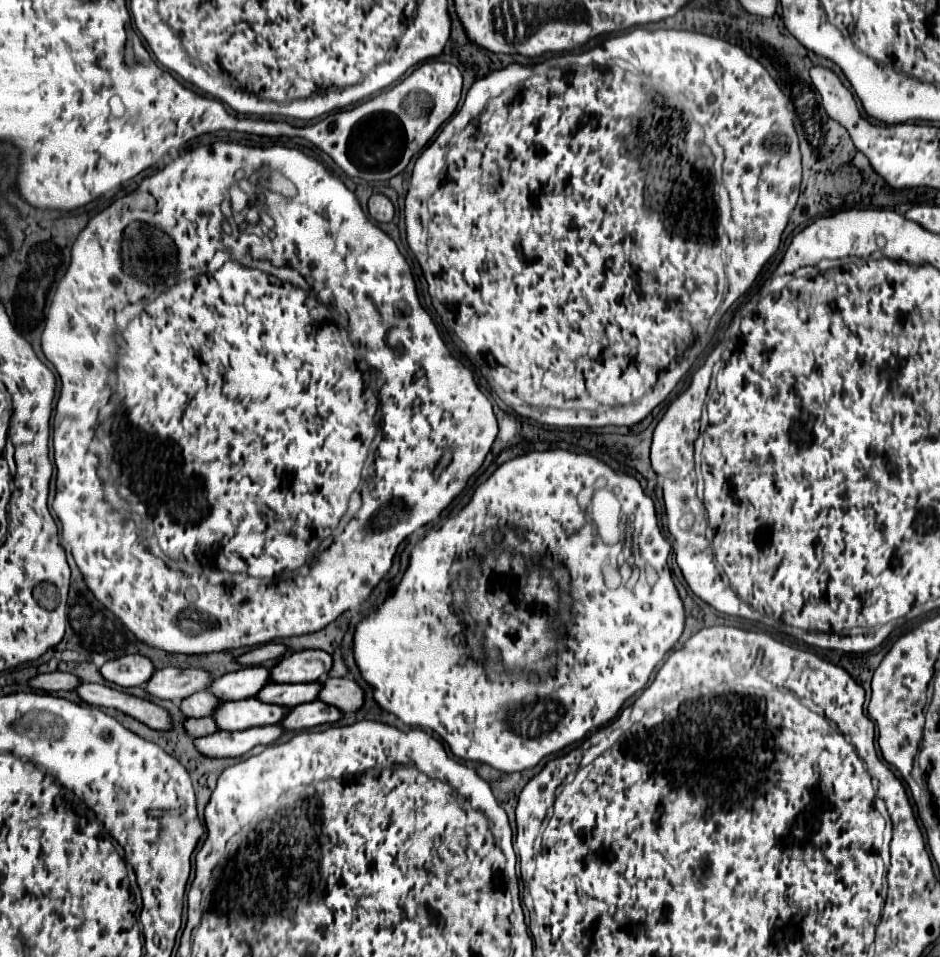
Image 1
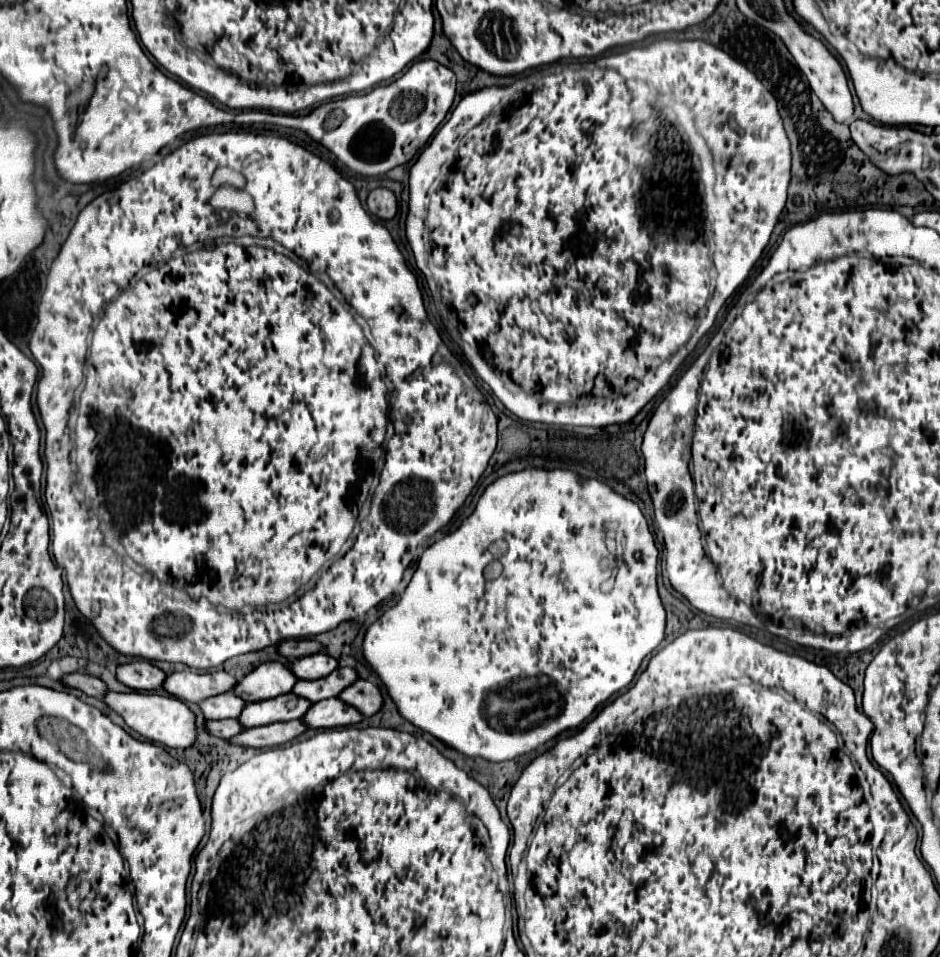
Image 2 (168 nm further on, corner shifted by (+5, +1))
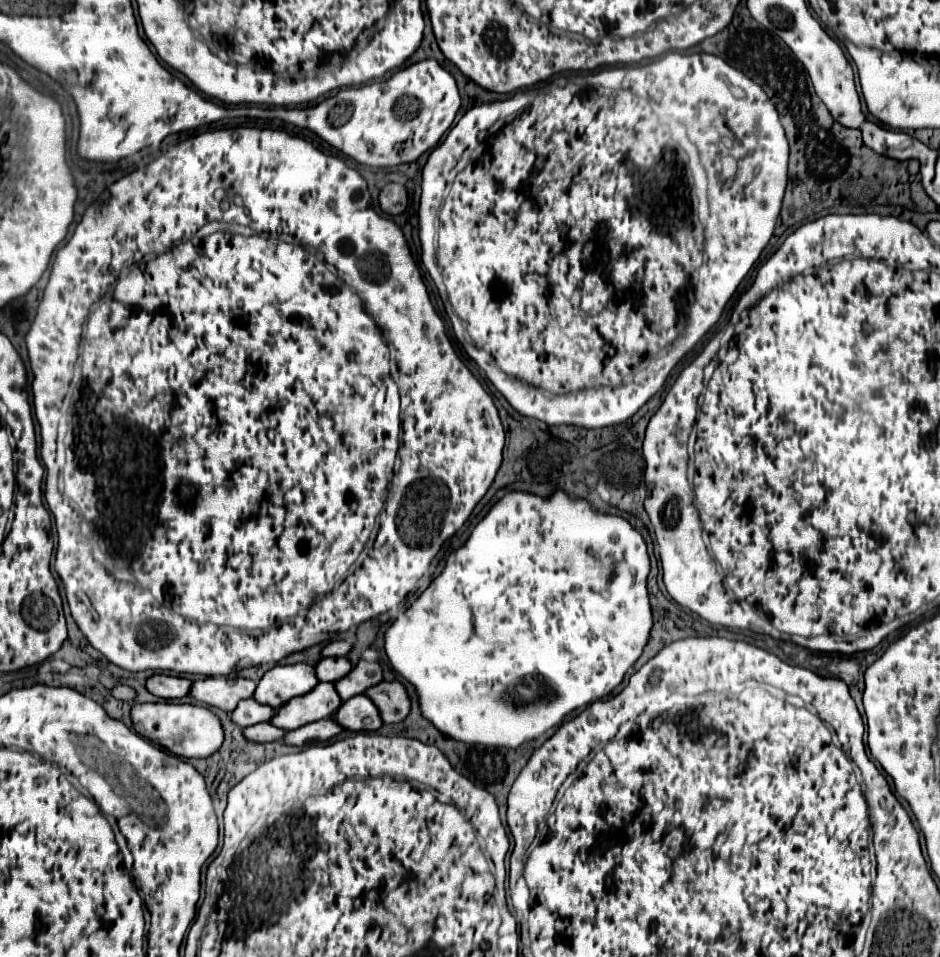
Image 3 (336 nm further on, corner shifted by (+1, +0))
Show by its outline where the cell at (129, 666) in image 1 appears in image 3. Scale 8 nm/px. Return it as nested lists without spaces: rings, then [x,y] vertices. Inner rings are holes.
[[[153,675],[147,679],[147,689],[161,697],[161,699],[179,699],[191,691],[193,681],[185,677],[167,677],[167,675]]]

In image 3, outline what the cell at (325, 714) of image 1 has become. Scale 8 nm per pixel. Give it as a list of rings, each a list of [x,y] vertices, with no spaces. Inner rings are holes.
[[[365,695],[345,701],[335,713],[335,719],[349,731],[377,731],[383,725],[379,709]]]

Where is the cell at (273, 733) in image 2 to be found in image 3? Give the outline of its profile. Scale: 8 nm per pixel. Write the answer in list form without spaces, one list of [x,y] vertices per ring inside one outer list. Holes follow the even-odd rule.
[[[321,719],[315,723],[309,723],[305,727],[299,727],[295,731],[287,731],[283,743],[287,745],[309,745],[309,743],[325,743],[329,739],[333,739],[335,735],[339,735],[341,731],[345,731],[335,719]]]

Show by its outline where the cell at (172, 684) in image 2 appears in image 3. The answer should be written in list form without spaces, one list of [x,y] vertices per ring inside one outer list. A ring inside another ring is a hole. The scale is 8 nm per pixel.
[[[207,677],[199,679],[191,687],[191,695],[211,707],[223,711],[235,711],[241,699],[251,699],[257,683],[243,677]]]

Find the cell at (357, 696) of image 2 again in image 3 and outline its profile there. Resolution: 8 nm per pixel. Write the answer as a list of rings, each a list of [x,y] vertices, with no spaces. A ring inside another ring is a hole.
[[[381,681],[377,687],[371,687],[369,691],[365,691],[365,695],[379,707],[383,723],[401,723],[401,721],[405,721],[405,717],[411,711],[411,699],[409,699],[407,687],[401,681],[391,681],[391,683],[389,681]]]

